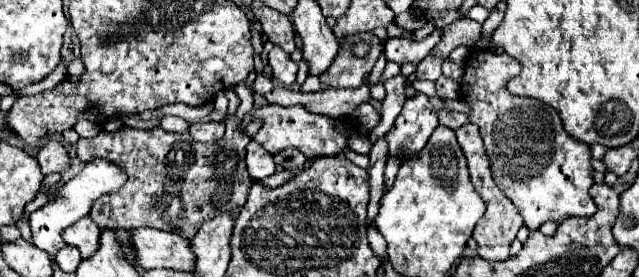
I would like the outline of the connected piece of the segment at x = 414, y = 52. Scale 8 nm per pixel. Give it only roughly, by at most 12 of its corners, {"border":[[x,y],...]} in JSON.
{"border":[[437,28],[420,42],[403,37],[386,41],[386,59],[422,61],[440,42]]}

